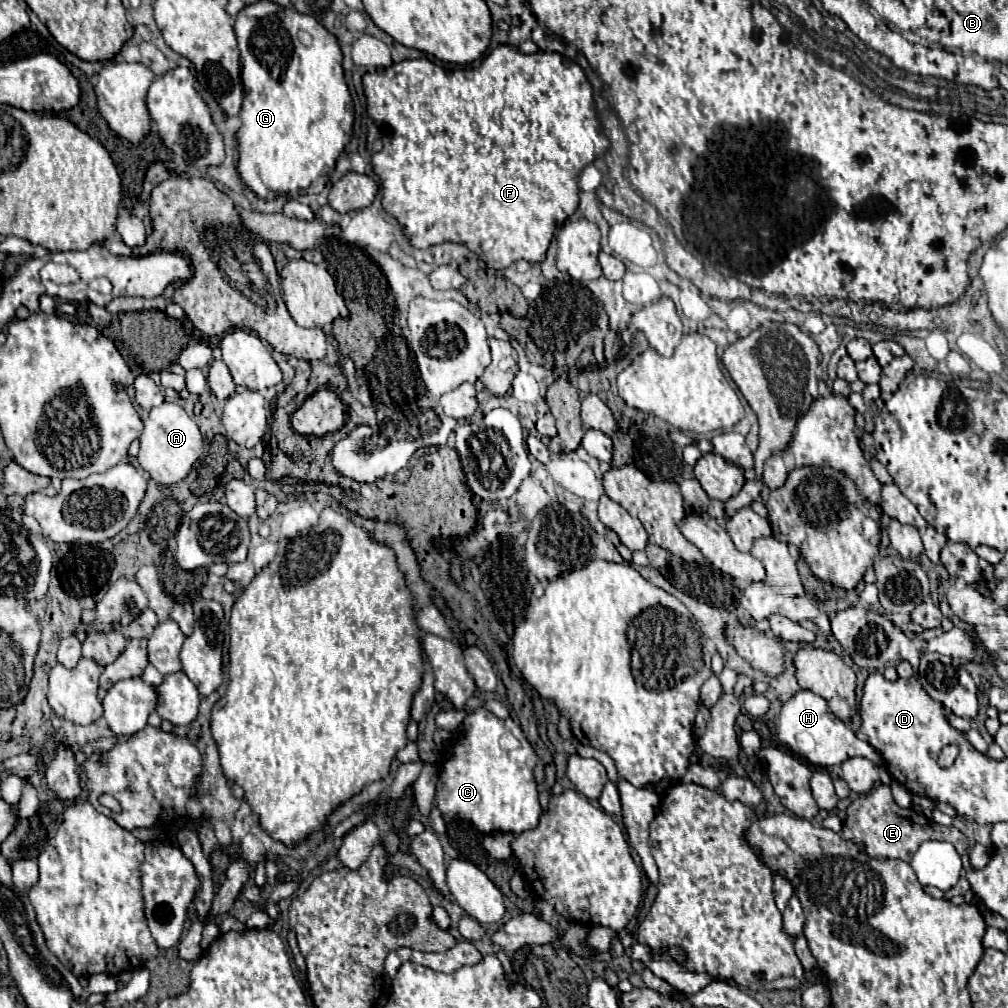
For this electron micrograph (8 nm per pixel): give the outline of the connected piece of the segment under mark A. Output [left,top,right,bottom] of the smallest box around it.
[138,402,204,486]

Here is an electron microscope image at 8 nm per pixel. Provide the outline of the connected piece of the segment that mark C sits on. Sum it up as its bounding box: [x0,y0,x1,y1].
[434,708,542,834]

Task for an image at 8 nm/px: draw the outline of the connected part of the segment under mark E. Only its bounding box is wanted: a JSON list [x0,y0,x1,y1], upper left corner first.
[842,784,968,862]

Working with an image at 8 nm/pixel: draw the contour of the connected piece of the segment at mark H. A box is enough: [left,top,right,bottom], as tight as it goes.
[776,690,884,768]

